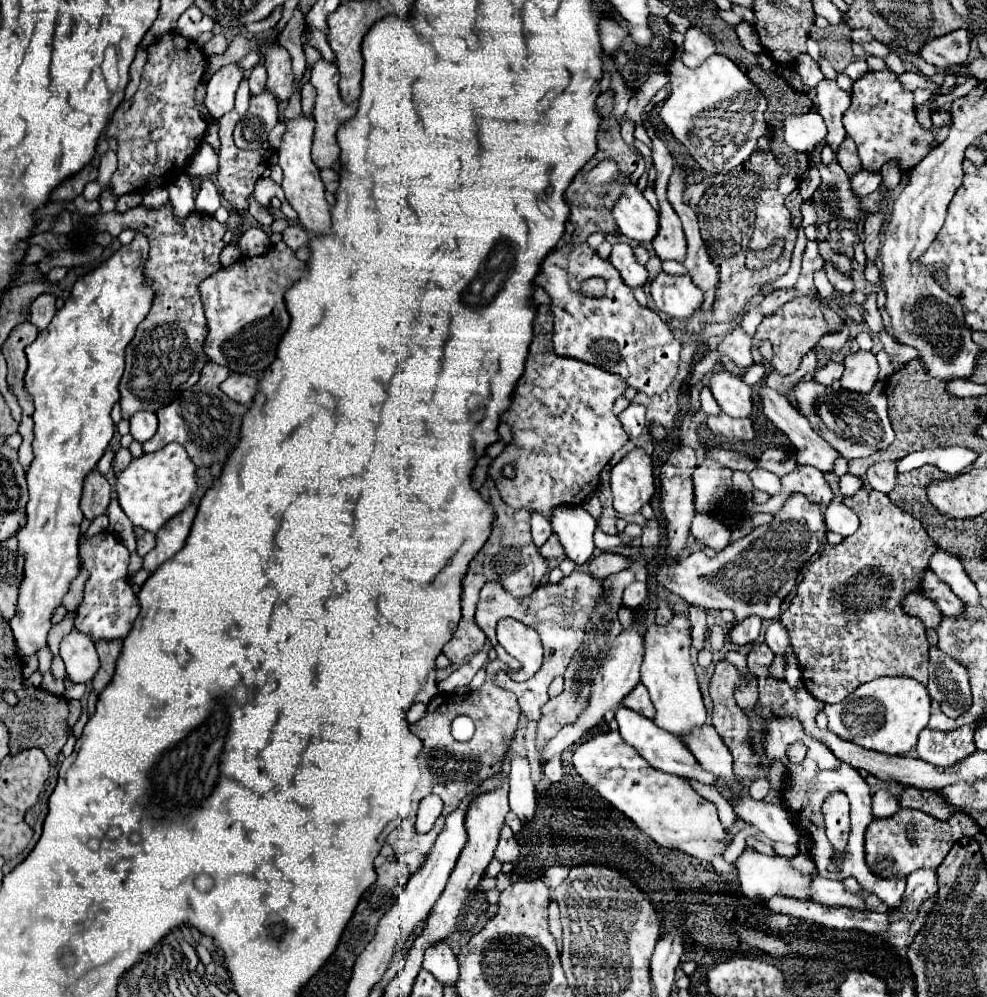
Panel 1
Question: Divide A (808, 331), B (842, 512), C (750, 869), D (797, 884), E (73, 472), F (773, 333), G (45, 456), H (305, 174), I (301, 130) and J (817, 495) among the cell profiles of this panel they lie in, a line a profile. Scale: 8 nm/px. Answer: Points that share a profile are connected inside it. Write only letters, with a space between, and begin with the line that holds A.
A F
B
C D
E G
H I
J

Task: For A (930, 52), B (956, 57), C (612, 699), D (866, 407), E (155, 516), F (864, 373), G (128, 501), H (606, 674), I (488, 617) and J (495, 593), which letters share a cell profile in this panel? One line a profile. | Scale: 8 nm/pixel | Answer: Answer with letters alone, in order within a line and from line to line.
A B
C H
D
E G
F
I J

